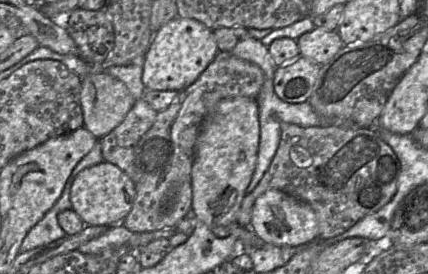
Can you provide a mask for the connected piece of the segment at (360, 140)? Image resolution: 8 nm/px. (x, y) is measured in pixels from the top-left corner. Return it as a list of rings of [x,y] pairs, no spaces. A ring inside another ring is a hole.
[[[283,123],[276,154],[254,190],[243,198],[237,213],[237,223],[249,226],[257,198],[268,190],[280,190],[307,203],[317,217],[318,239],[329,239],[345,232],[366,215],[386,205],[398,189],[400,172],[401,164],[395,152],[374,129],[338,126],[302,127]]]

